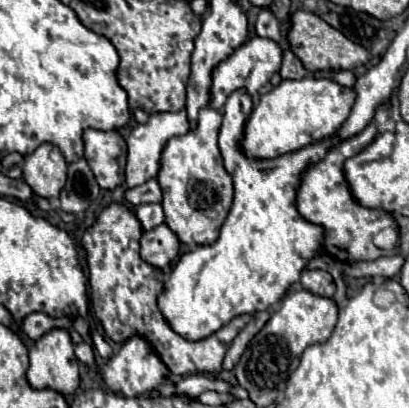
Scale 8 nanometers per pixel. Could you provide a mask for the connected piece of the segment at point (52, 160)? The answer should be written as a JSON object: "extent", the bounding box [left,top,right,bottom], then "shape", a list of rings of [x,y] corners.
{"extent":[24,144,66,198],"shape":[[[42,144],[34,154],[24,158],[24,182],[42,198],[58,198],[66,184],[66,160],[52,144]]]}

